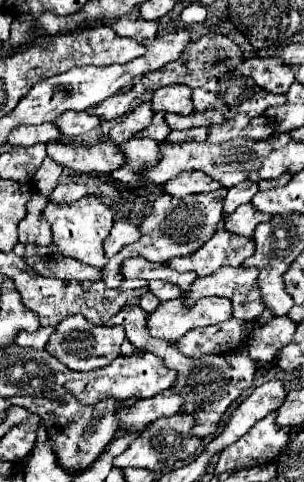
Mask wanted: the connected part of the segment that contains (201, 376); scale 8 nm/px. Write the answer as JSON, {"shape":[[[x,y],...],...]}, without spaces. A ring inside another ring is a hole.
{"shape":[[[126,305],[126,309],[122,309],[118,315],[114,315],[108,321],[108,325],[122,325],[126,329],[128,341],[136,349],[146,349],[146,351],[162,357],[164,359],[164,365],[168,369],[174,369],[178,373],[176,375],[176,381],[172,385],[172,391],[184,393],[182,413],[194,417],[192,433],[196,437],[212,435],[218,429],[218,421],[224,415],[224,411],[230,407],[230,403],[236,401],[244,391],[248,391],[252,387],[256,365],[248,357],[246,347],[242,347],[238,351],[230,351],[230,353],[218,353],[218,355],[216,353],[210,353],[210,355],[204,355],[204,357],[198,357],[198,359],[186,357],[174,345],[170,345],[166,341],[160,341],[160,339],[154,339],[154,337],[148,335],[146,313],[138,305]]]}

